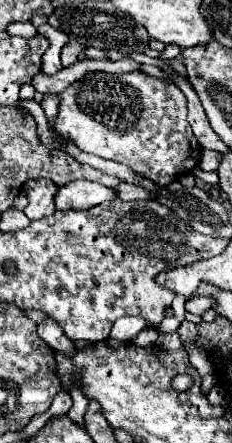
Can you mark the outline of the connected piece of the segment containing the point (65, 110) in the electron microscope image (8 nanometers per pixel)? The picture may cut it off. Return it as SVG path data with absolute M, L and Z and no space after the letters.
M141 71L123 75L87 73L85 77L69 85L59 95L55 131L63 137L63 141L73 143L81 151L125 163L143 177L151 177L153 181L157 181L157 185L169 185L183 173L189 173L197 165L201 153L201 147L197 145L197 139L193 137L187 123L187 99L181 89L171 81L163 81Z

